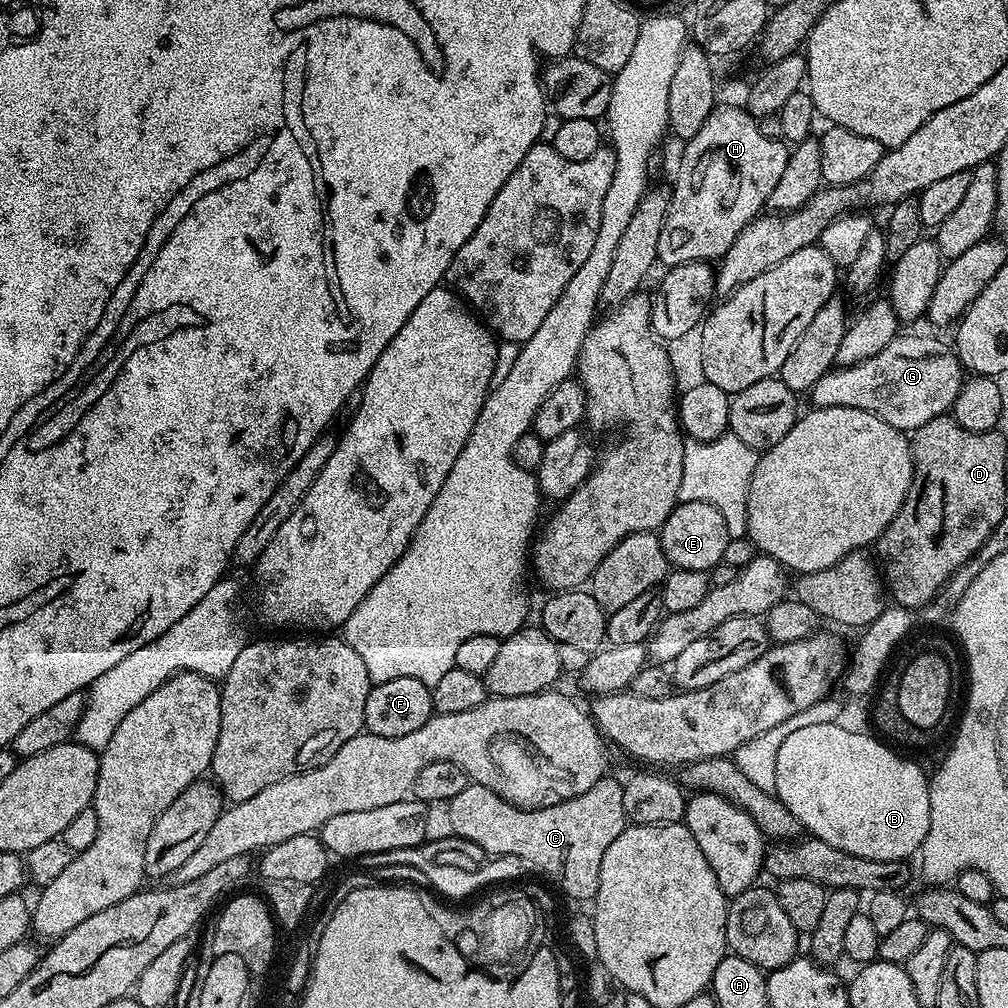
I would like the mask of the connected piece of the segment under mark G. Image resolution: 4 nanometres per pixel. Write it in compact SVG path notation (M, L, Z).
M897 334L886 350L866 362L849 368L833 367L812 387L811 403L818 408L866 410L905 434L926 426L936 416L945 415L966 379L960 361L932 336L904 335Z

